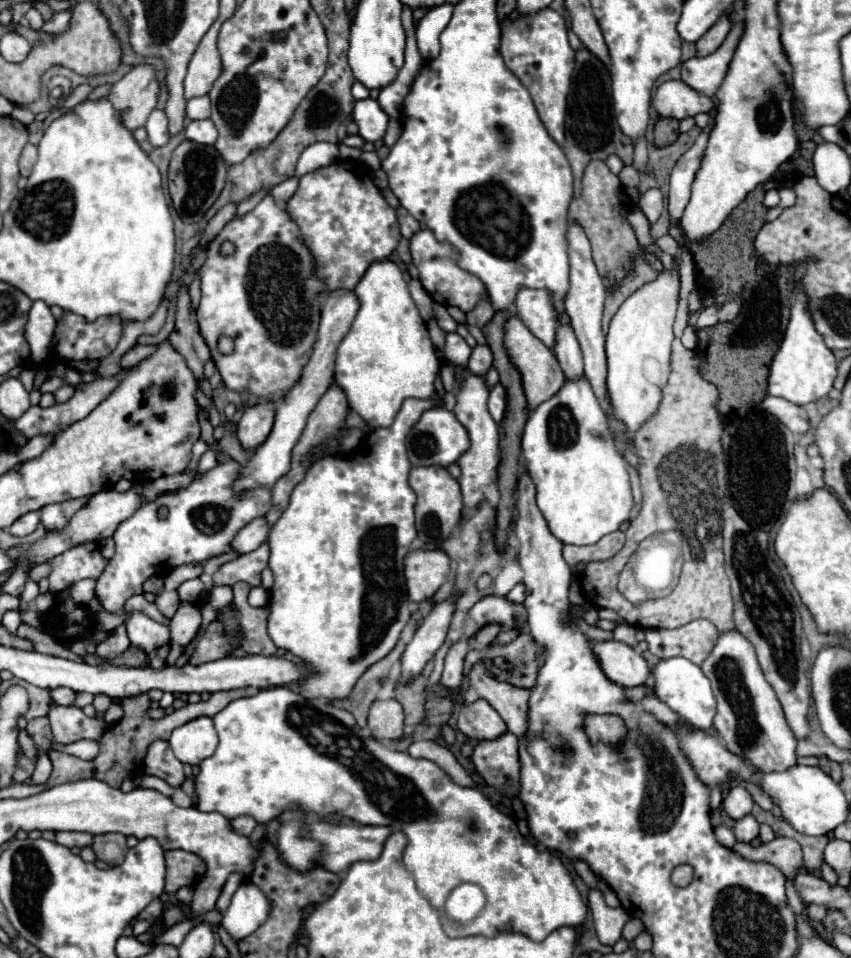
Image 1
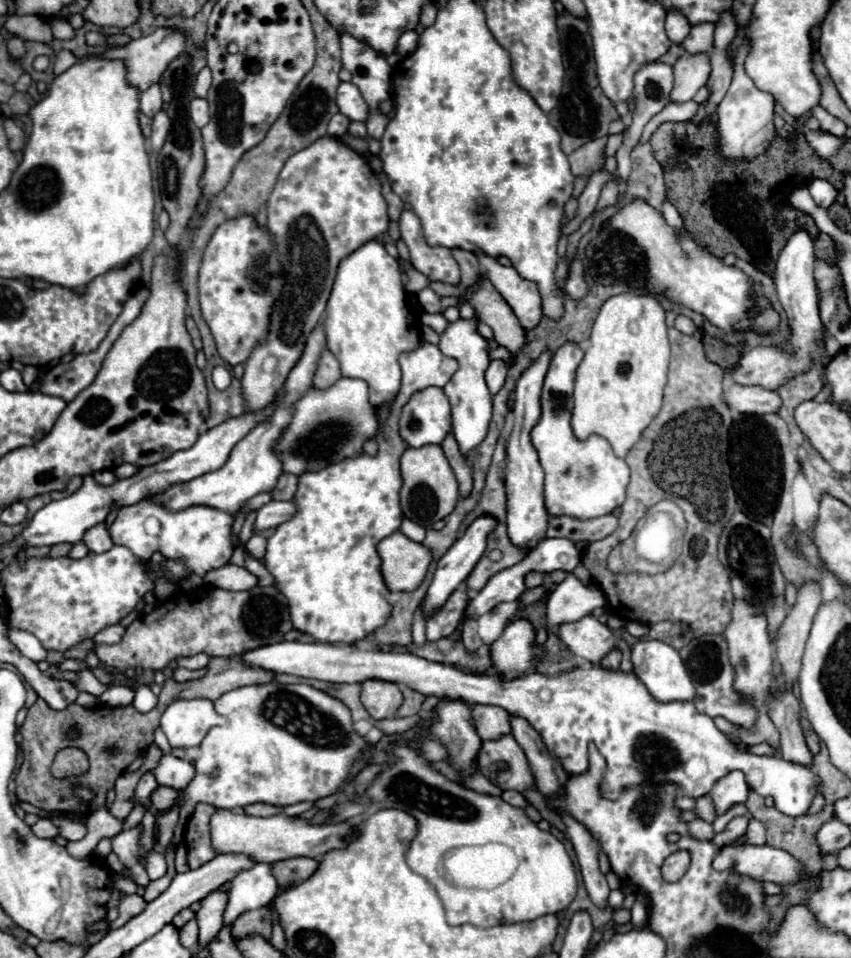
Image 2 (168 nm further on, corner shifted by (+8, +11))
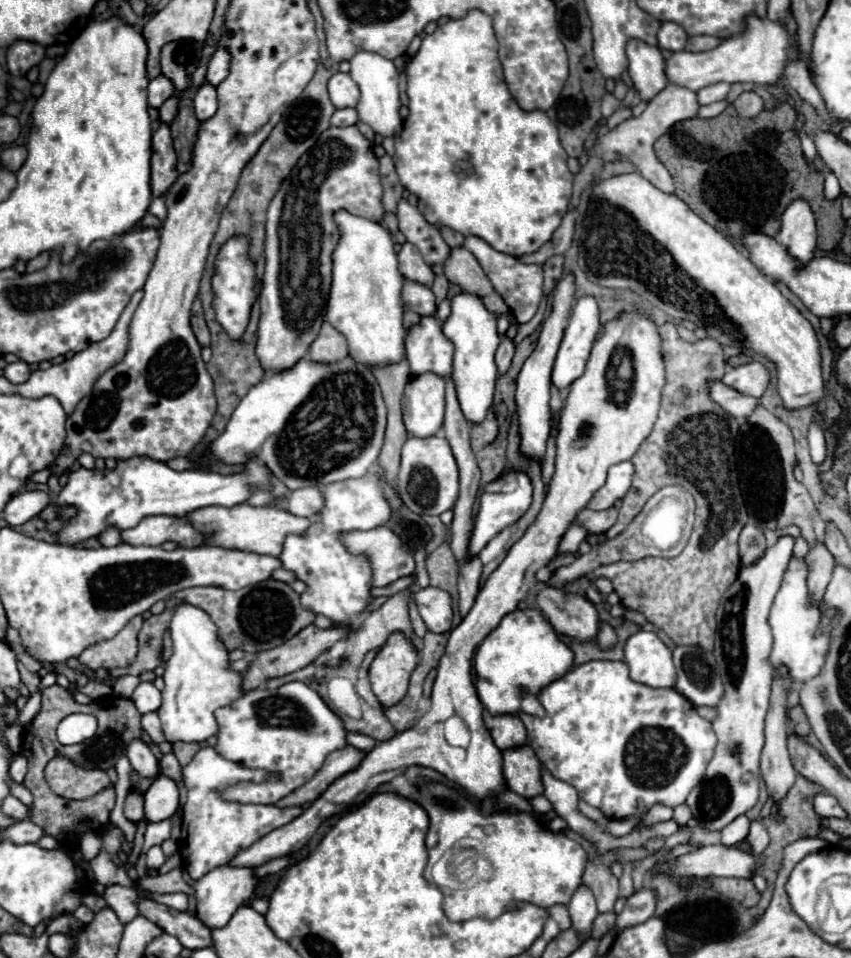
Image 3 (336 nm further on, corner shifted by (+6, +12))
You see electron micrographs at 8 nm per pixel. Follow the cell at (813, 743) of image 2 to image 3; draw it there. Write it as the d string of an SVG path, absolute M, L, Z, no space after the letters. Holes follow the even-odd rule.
M800 705L792 707L792 709L788 711L788 717L790 717L790 725L792 725L792 729L794 729L794 733L796 733L796 735L806 737L806 735L810 733L810 723L808 723L806 713L802 711L802 707L800 707Z

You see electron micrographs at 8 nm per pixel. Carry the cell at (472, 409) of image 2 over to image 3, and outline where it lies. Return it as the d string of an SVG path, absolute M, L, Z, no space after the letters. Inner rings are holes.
M460 293L452 299L452 313L442 325L446 339L454 343L454 365L452 365L450 379L454 381L464 417L474 425L486 419L488 409L492 405L494 385L498 379L498 371L494 363L494 353L500 345L500 337L496 333L496 319L498 317L486 311L484 303L476 295Z

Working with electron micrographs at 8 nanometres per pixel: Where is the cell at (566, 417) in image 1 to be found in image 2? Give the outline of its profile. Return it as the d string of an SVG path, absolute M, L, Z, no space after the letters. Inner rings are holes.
M566 342L554 352L542 388L542 418L532 430L532 444L538 450L540 464L546 474L546 510L554 516L576 516L588 520L610 514L614 508L622 506L626 486L630 482L630 470L628 464L612 452L612 446L602 436L590 436L582 442L572 434L572 384L582 358L584 352L574 342Z

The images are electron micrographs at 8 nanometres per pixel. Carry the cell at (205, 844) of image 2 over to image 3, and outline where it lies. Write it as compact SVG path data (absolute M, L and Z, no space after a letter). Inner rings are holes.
M202 747L194 755L194 759L182 769L182 779L188 789L188 799L182 809L184 817L182 817L182 837L178 841L178 849L184 869L192 879L200 879L208 871L226 865L230 861L230 855L236 855L242 847L250 847L250 843L258 841L262 835L268 835L270 831L294 821L304 811L302 807L278 809L274 805L242 805L220 799L220 789L228 785L236 785L240 781L260 783L270 779L270 775L222 759L212 747Z

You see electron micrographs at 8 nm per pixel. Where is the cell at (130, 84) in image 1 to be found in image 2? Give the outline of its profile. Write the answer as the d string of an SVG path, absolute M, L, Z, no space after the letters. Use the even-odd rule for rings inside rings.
M156 28L152 34L148 36L140 36L136 40L130 40L126 46L120 48L110 48L106 56L110 58L122 58L126 62L128 68L128 82L132 86L136 86L140 92L148 90L152 84L160 82L162 72L166 70L166 66L186 48L186 36L184 32L178 32L174 28Z

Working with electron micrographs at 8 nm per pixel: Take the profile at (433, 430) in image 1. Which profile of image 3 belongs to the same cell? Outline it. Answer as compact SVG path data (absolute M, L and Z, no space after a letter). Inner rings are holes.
M438 375L410 379L402 397L406 431L414 437L432 437L444 423L444 389L446 381Z

